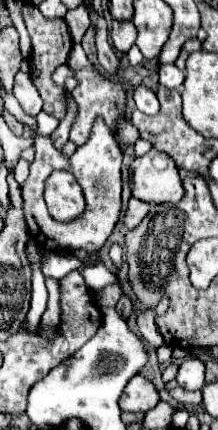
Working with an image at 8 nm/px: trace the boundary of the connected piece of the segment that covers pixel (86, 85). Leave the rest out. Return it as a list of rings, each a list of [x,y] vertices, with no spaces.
[[[72,46],[72,52],[70,52],[70,56],[68,56],[68,60],[66,60],[66,66],[74,72],[74,78],[78,80],[78,86],[70,92],[72,94],[72,98],[74,98],[74,102],[76,102],[76,106],[78,106],[78,114],[76,114],[76,118],[74,118],[74,122],[72,122],[72,128],[70,128],[70,140],[74,142],[74,144],[84,144],[84,140],[88,138],[88,132],[90,132],[90,128],[92,128],[92,122],[94,122],[94,118],[104,118],[106,120],[106,124],[114,130],[114,126],[116,126],[116,120],[118,120],[118,116],[122,116],[124,114],[124,90],[126,90],[126,86],[124,86],[124,82],[114,82],[114,80],[110,80],[108,76],[104,76],[90,60],[88,60],[88,56],[84,54],[84,50],[82,50],[82,46]]]

